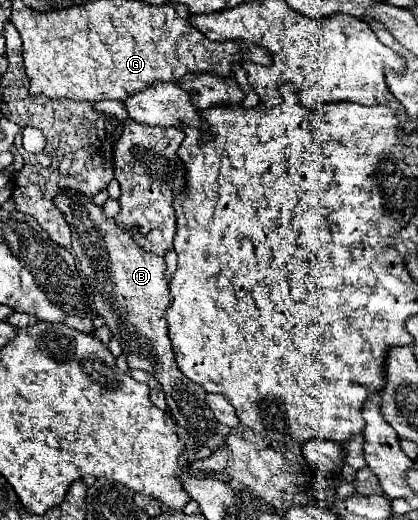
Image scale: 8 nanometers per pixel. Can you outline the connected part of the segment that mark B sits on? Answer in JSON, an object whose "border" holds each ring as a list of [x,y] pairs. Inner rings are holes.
{"border":[[[59,192],[59,196],[55,196],[55,206],[63,212],[67,224],[71,226],[71,246],[79,260],[79,268],[93,288],[97,316],[105,318],[105,326],[121,342],[129,368],[143,372],[147,370],[161,384],[173,418],[199,444],[207,446],[211,452],[221,448],[225,444],[229,426],[215,420],[205,402],[207,392],[183,376],[173,358],[165,320],[165,308],[171,300],[165,278],[165,258],[139,248],[131,232],[119,228],[113,218],[105,218],[103,208],[81,192]]]}

